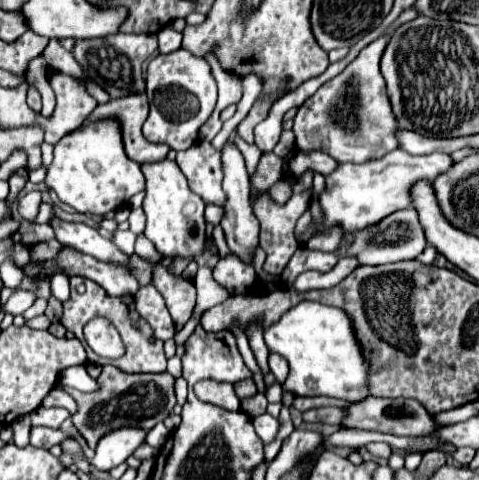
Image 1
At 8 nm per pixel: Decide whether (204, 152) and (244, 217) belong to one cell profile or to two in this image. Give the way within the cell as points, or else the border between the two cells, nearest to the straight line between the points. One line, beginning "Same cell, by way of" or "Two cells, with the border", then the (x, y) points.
Two cells, with the border (222, 151), (222, 162), (223, 169), (225, 172), (223, 189), (227, 196), (225, 206), (223, 207)

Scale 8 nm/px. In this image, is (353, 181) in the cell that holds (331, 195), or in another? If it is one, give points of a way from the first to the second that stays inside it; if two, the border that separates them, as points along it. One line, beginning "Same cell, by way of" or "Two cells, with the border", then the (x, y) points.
Same cell, by way of (343, 190)

